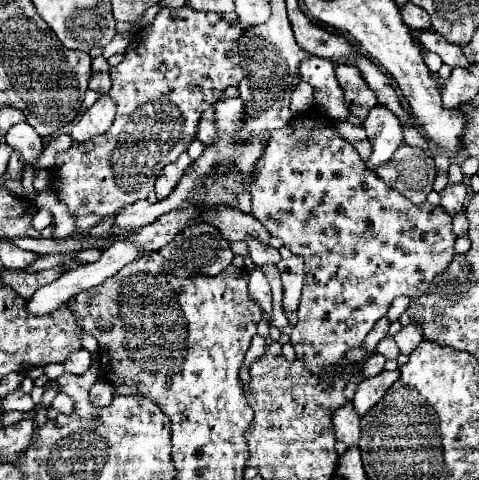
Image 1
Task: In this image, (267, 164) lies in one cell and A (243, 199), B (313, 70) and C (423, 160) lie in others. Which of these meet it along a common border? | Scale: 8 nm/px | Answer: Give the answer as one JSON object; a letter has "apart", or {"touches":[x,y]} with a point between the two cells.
{"A":{"touches":[250,197]},"B":{"touches":[324,115]},"C":{"touches":[396,189]}}

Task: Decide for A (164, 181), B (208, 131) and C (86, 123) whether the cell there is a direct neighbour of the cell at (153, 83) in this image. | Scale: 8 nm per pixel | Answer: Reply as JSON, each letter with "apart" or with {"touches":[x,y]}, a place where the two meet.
{"A":{"touches":[164,167]},"B":{"touches":[200,120]},"C":{"touches":[108,128]}}

